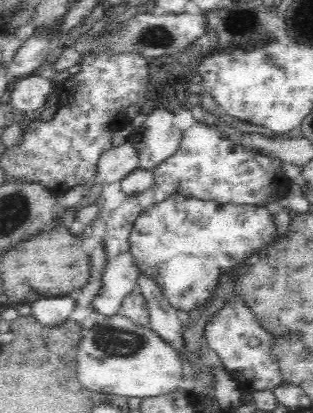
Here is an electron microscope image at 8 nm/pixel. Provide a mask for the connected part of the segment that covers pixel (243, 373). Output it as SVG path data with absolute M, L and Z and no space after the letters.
M234 296L228 306L222 307L208 320L204 336L221 362L220 366L230 373L242 392L273 392L280 386L280 371L277 362L270 356L270 347L275 339L259 325L239 296Z

